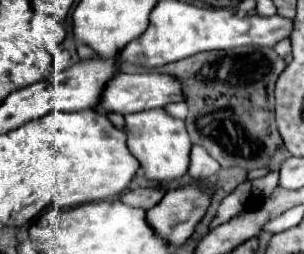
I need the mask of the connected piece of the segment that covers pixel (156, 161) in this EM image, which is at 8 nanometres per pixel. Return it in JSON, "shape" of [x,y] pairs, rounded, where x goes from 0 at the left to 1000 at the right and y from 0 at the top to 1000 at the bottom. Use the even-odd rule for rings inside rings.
{"shape":[[[539,429],[428,445],[428,453],[408,453],[408,469],[414,469],[421,587],[461,634],[467,697],[533,720],[533,713],[579,713],[618,673],[632,563],[599,469],[559,461]]]}

